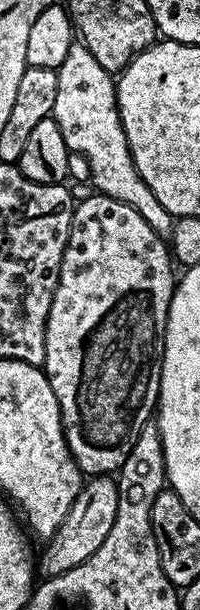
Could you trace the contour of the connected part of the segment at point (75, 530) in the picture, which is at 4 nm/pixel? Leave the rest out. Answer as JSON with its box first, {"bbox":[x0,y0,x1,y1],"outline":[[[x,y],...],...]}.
{"bbox":[36,476,118,579],"outline":[[[111,476],[89,478],[71,506],[63,525],[58,528],[49,543],[43,546],[45,549],[36,561],[37,574],[44,579],[60,576],[68,569],[86,561],[87,557],[92,557],[102,542],[106,541],[117,511],[118,491],[115,480]]]}

